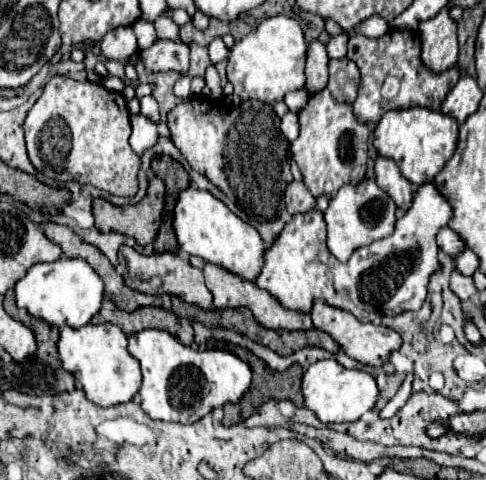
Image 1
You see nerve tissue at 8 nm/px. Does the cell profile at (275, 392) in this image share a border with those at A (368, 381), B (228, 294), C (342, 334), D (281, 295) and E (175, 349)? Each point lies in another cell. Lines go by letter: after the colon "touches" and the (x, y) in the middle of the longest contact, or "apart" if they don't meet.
A: touches (301, 388)
B: apart
C: apart
D: apart
E: touches (249, 367)

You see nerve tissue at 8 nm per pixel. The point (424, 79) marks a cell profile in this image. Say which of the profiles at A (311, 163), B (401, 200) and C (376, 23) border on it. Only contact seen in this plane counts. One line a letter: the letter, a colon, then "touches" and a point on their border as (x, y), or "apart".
A: touches (357, 118)
B: apart
C: touches (371, 37)

